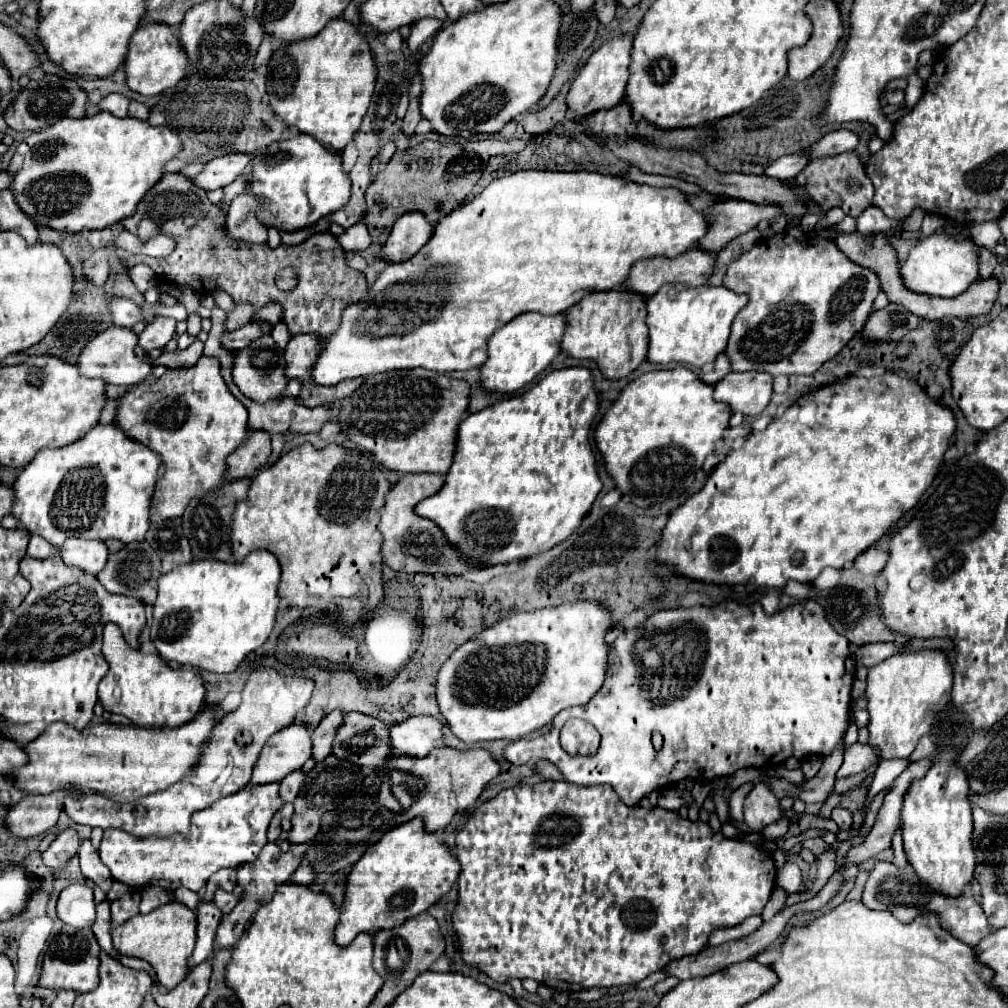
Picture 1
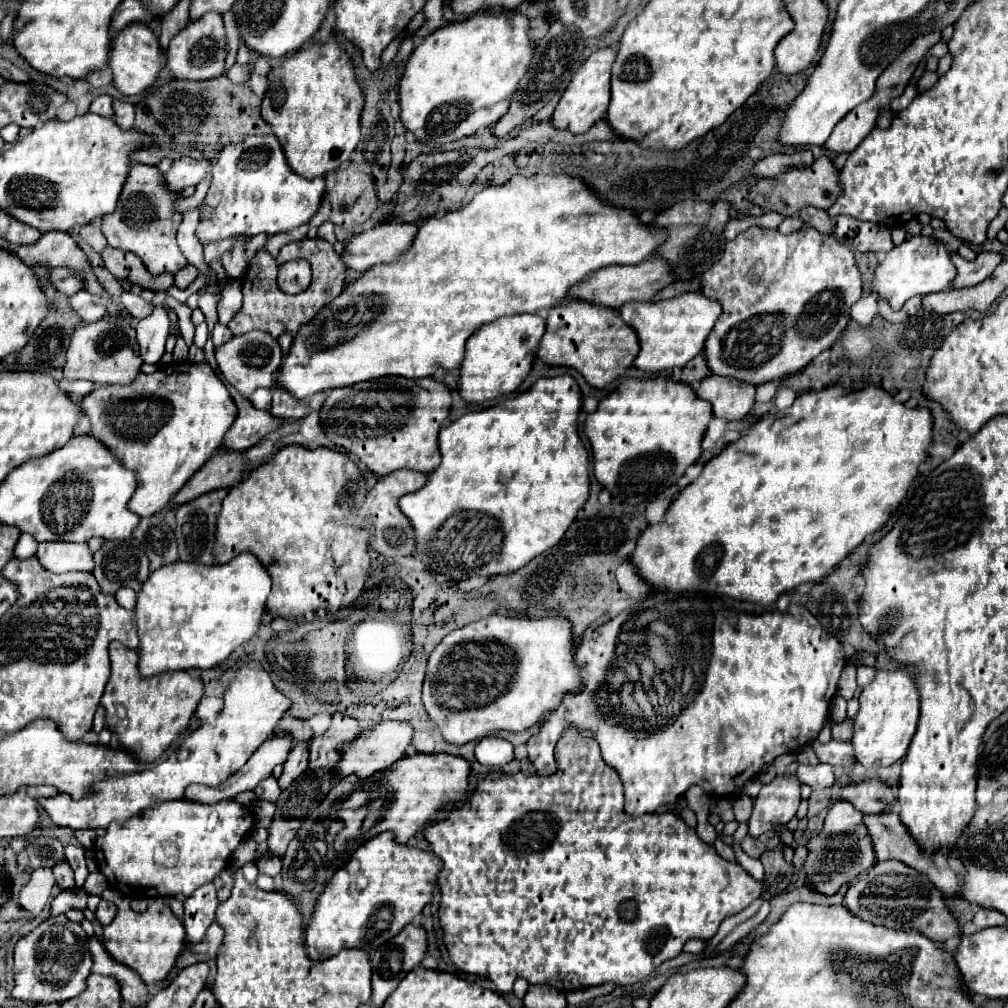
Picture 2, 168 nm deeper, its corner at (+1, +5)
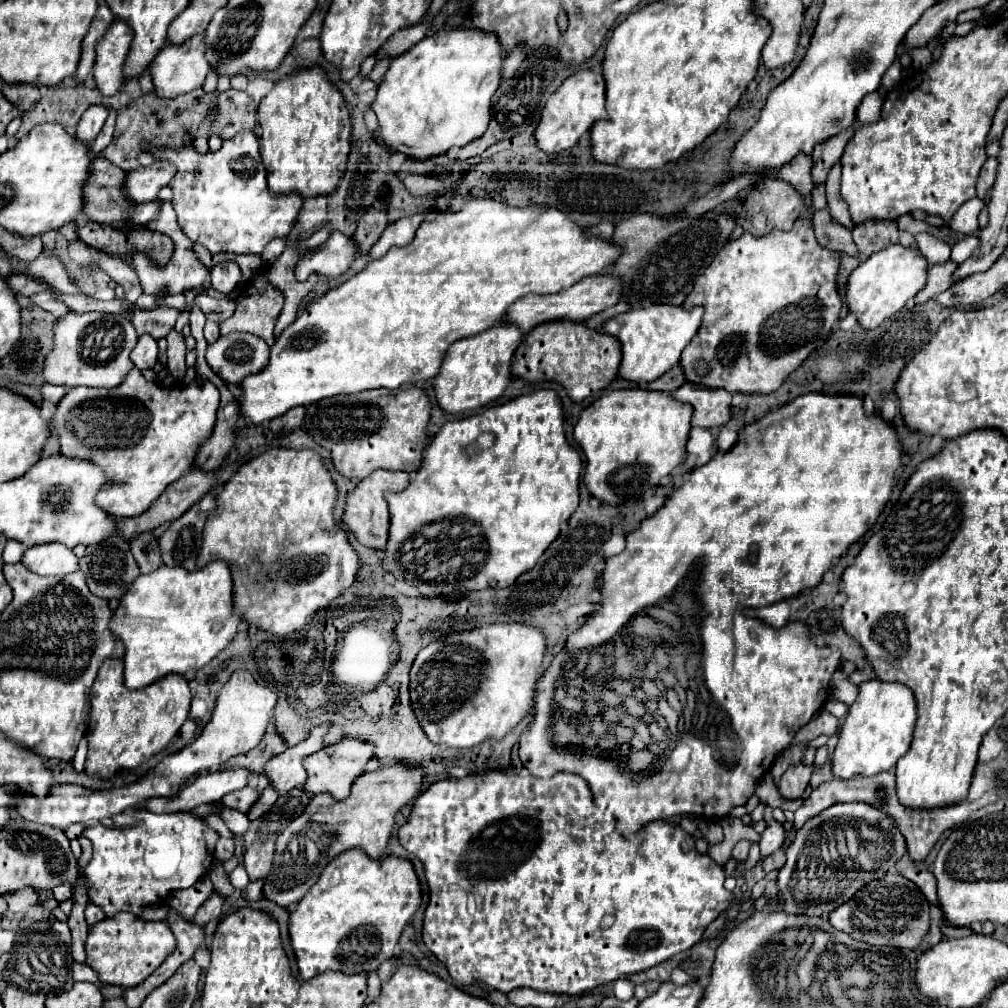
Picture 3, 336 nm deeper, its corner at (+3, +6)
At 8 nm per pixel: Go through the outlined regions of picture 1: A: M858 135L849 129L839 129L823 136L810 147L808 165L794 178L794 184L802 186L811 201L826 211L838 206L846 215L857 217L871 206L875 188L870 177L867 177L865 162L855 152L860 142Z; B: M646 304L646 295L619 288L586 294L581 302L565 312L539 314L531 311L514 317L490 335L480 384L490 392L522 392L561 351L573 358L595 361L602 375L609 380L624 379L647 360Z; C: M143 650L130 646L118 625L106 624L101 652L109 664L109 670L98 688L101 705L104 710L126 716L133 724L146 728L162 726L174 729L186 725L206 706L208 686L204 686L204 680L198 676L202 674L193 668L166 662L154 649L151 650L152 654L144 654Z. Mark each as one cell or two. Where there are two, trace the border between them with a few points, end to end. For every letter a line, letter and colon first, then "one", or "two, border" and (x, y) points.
A: two, border (854, 150), (850, 149), (809, 159)
B: two, border (565, 312), (566, 329), (561, 338), (561, 350)
C: one

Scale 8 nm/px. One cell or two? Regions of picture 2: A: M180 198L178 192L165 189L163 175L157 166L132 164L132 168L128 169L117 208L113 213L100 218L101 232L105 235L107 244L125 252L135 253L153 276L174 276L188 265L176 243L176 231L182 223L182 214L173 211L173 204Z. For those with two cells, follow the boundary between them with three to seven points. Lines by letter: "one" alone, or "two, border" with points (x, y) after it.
A: one

